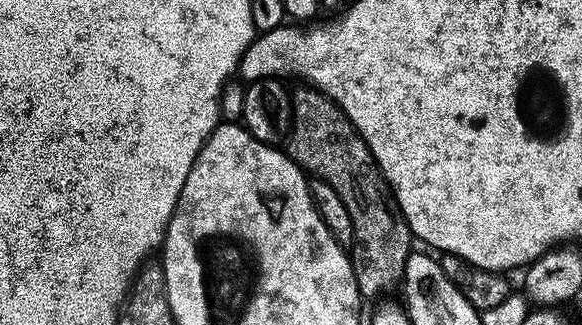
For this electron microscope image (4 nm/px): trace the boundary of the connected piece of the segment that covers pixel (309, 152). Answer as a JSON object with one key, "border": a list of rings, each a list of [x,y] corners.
{"border":[[[301,89],[305,90],[294,93],[291,98],[293,124],[287,138],[287,153],[306,175],[331,184],[331,188],[339,192],[355,224],[351,261],[359,292],[365,300],[381,298],[405,281],[409,256],[415,250],[413,229],[390,197],[389,183],[348,116],[320,90]]]}

